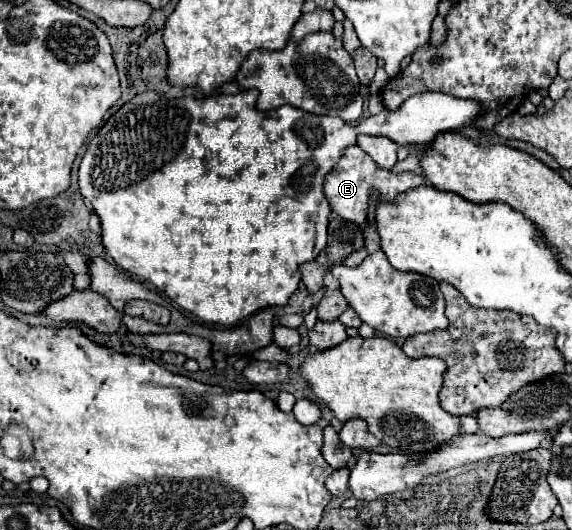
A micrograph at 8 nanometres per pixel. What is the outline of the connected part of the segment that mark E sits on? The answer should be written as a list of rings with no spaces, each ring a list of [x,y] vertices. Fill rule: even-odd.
[[[357,145],[347,147],[339,159],[339,163],[331,169],[331,173],[327,173],[327,179],[323,181],[323,193],[327,195],[329,207],[333,213],[337,213],[339,217],[353,221],[357,225],[365,225],[367,223],[367,209],[369,209],[369,189],[379,189],[379,197],[383,201],[395,201],[395,197],[399,197],[401,193],[423,185],[425,179],[421,175],[415,173],[399,173],[393,175],[387,169],[381,169],[375,165],[375,161],[363,153]]]

